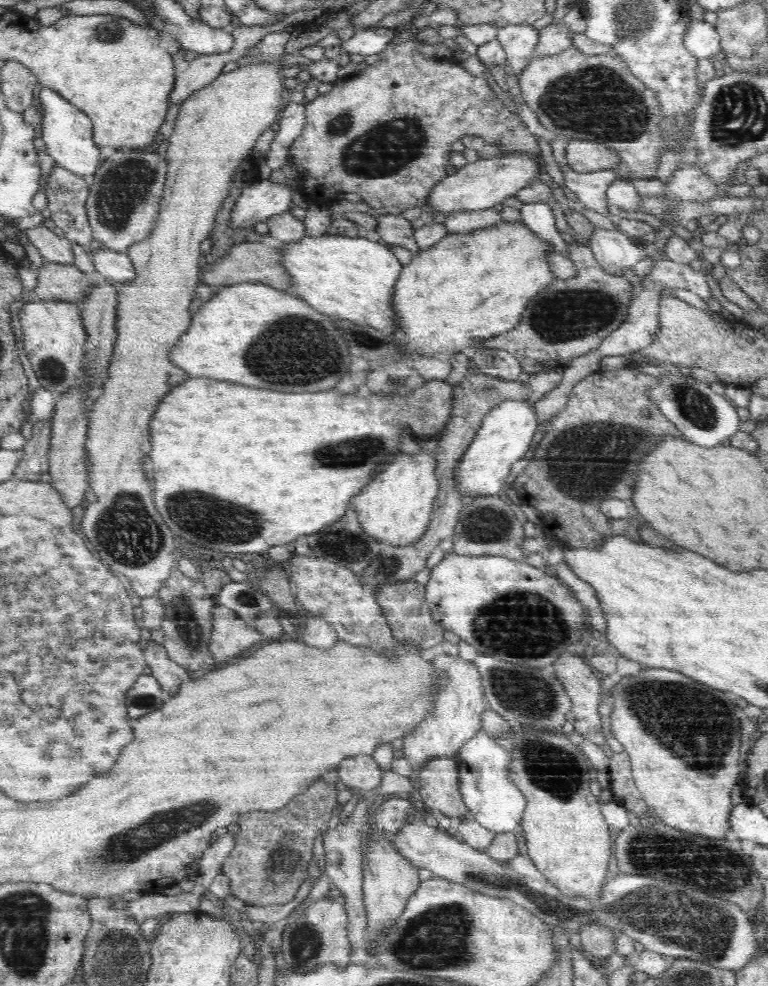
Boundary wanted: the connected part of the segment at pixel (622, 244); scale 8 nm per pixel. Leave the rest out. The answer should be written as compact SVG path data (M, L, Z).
M595 228L585 243L591 248L595 259L612 275L622 275L622 270L633 268L637 262L647 258L641 242L616 230Z

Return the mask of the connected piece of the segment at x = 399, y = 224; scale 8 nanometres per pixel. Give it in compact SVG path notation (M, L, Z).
M375 214L377 220L377 233L389 245L407 248L416 254L419 249L415 239L412 223L400 214Z

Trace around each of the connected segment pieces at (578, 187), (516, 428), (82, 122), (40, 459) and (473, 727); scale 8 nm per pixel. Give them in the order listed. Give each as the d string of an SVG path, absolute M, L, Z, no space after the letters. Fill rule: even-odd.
M557 135L556 140L551 143L551 147L554 148L553 156L558 162L558 166L561 166L566 188L577 195L576 200L582 206L608 217L612 205L606 196L606 191L615 180L622 179L621 176L612 169L582 174L574 172L565 159L567 140L568 137Z
M508 399L498 403L486 414L474 440L453 468L457 491L474 499L488 494L499 495L504 490L504 480L508 478L512 464L531 454L530 442L537 438L538 418L527 399Z
M40 88L38 100L43 112L41 138L46 146L45 151L54 158L60 168L78 177L90 179L103 159L100 157L100 147L93 141L88 116L85 116L76 106L69 104L60 94L48 88Z
M51 420L38 422L32 428L32 436L28 438L23 450L26 456L20 460L19 465L13 472L13 476L20 479L38 480L38 478L47 472L45 459L49 454L51 445Z
M439 649L437 652L436 665L448 671L450 682L434 692L435 708L399 742L405 760L418 766L440 757L454 758L462 746L480 730L481 714L487 708L482 677L475 663L461 657L454 658Z

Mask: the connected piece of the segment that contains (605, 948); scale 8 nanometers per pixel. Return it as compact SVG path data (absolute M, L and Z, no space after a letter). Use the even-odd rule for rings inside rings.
M584 923L580 928L583 953L602 959L610 957L616 952L616 935L614 934L615 932L606 925Z

